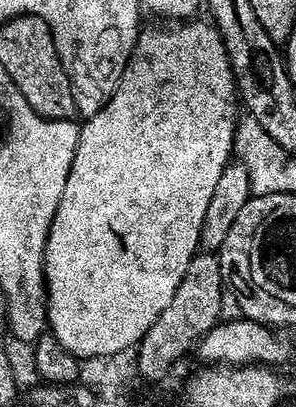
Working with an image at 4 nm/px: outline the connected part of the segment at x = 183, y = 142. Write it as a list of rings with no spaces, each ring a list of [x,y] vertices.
[[[201,18],[192,22],[169,22],[161,27],[165,28],[146,27],[142,31],[133,51],[133,59],[129,61],[121,85],[117,87],[117,93],[102,112],[95,114],[95,118],[91,118],[83,126],[75,162],[67,178],[67,190],[63,194],[63,202],[59,202],[59,210],[55,214],[55,222],[51,226],[47,242],[45,283],[49,285],[49,328],[52,336],[80,361],[138,347],[151,326],[159,322],[159,314],[163,314],[163,310],[171,306],[171,301],[175,299],[175,290],[179,290],[179,282],[183,282],[187,275],[187,266],[191,266],[202,247],[201,231],[207,206],[214,197],[215,186],[234,155],[233,138],[237,133],[238,116],[233,102],[235,104],[238,99],[238,92],[223,38],[212,23],[204,24]]]

